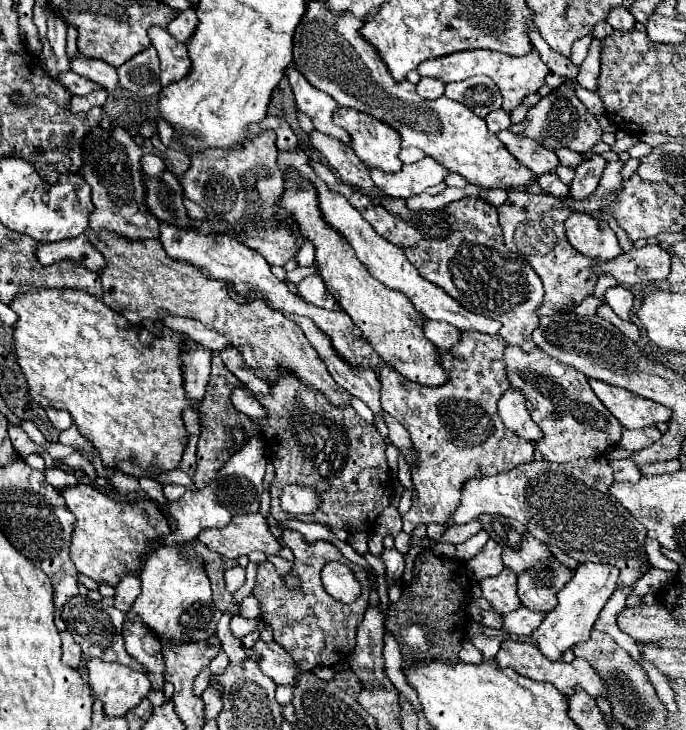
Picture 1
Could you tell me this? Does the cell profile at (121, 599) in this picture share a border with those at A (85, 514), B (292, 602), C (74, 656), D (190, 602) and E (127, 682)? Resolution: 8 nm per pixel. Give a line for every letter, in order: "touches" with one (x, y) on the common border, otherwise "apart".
A: touches (125, 573)
B: apart
C: apart
D: touches (139, 593)
E: apart

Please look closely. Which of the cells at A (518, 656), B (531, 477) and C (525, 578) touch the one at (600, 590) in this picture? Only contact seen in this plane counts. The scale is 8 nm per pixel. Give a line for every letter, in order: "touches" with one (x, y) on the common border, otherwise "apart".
A: touches (544, 654)
B: touches (605, 563)
C: touches (559, 591)

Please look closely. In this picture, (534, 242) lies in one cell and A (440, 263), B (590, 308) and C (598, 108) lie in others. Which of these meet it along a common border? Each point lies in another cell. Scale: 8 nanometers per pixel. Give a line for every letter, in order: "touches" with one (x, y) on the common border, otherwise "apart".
A: touches (523, 258)
B: touches (581, 301)
C: apart

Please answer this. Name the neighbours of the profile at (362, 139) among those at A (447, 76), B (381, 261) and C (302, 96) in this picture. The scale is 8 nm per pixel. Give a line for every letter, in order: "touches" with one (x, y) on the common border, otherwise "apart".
A: apart
B: apart
C: touches (340, 126)

